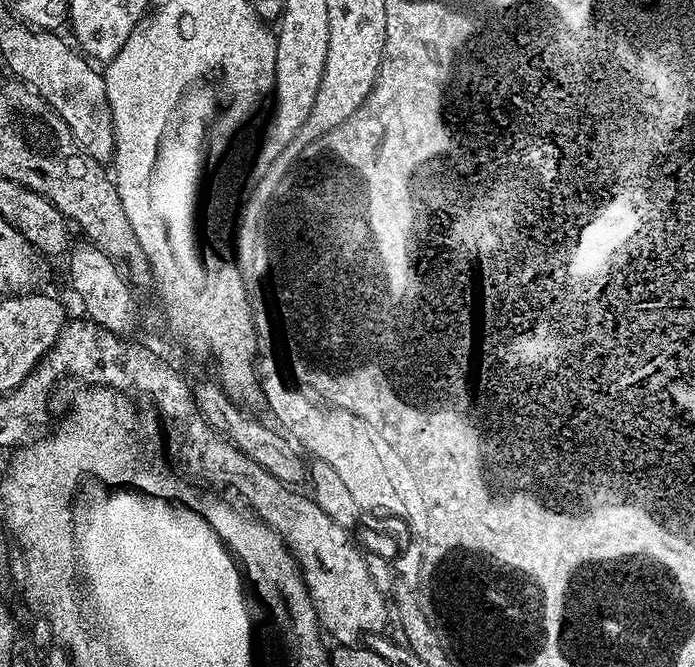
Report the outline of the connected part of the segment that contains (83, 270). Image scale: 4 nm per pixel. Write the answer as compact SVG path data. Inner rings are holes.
M83 242L71 249L68 260L68 276L72 279L71 291L83 294L96 305L87 319L98 326L110 330L125 338L136 328L136 304L132 301L133 289L130 287L123 271L111 260L97 244ZM76 248L76 249L75 249ZM72 256L72 257L71 257ZM132 291L132 292L131 292Z

